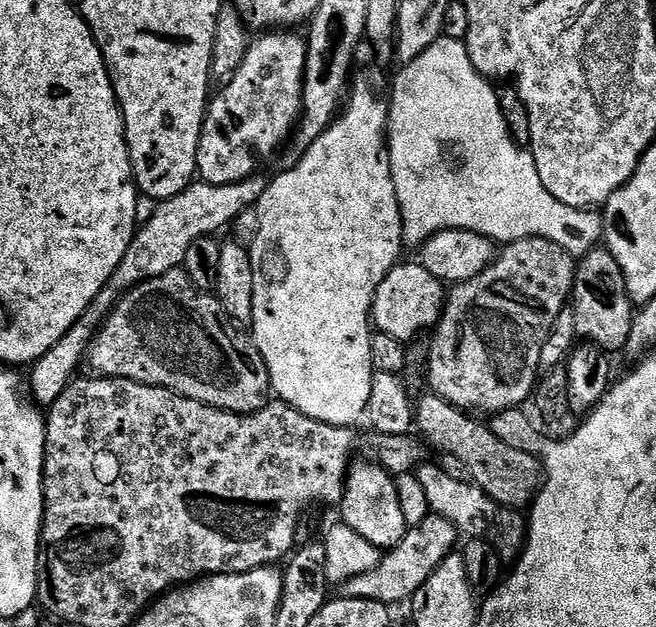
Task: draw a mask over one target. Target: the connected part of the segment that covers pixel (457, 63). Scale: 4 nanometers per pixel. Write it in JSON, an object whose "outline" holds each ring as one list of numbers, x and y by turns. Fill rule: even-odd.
{"outline":[[447,39,435,40,424,52,424,108,393,108,388,106,388,153,390,170,394,174,394,190,398,194,398,206,404,223,405,245,423,245,429,237,448,229,464,229,484,235,495,243,505,244,527,237,542,237,562,246,573,257,583,258,599,243,602,226,598,222,586,222,591,213,566,206,546,190,537,162,527,147,518,146,512,130,504,130,500,115,505,109,496,97,493,81,482,75,474,66,468,51,452,60,448,69],[432,136,444,140,446,148,432,152],[424,188,436,192,428,196,428,204,444,204,444,208,428,208,424,204]]}

